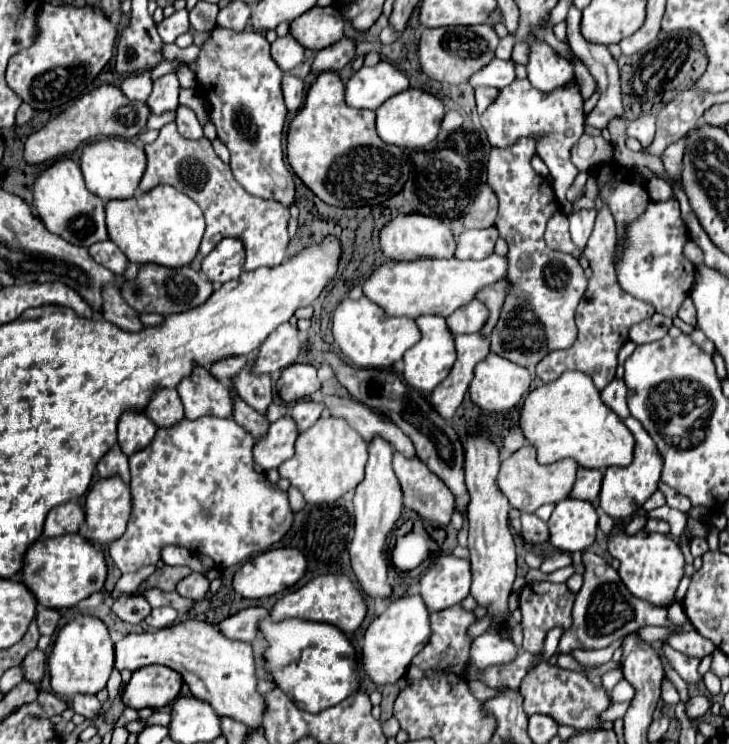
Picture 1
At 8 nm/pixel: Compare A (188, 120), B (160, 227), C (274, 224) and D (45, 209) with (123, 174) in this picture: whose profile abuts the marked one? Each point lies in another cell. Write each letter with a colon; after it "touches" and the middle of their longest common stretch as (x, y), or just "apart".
A: apart
B: touches (122, 198)
C: touches (145, 167)
D: touches (87, 187)

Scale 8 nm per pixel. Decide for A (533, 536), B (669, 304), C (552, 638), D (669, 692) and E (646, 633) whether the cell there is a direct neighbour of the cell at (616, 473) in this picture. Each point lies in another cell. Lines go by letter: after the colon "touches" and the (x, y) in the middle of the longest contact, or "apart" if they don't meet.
A: apart
B: apart
C: apart
D: apart
E: apart

